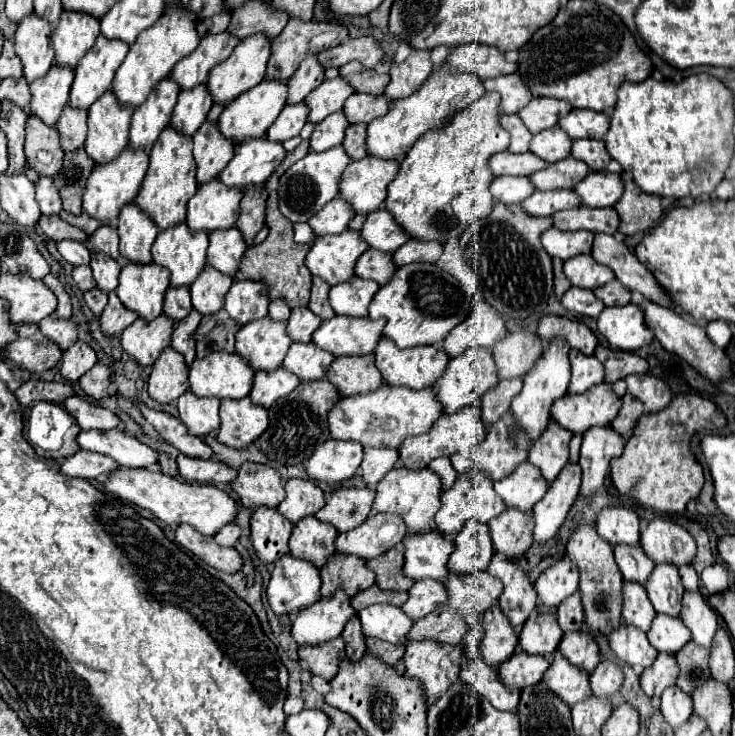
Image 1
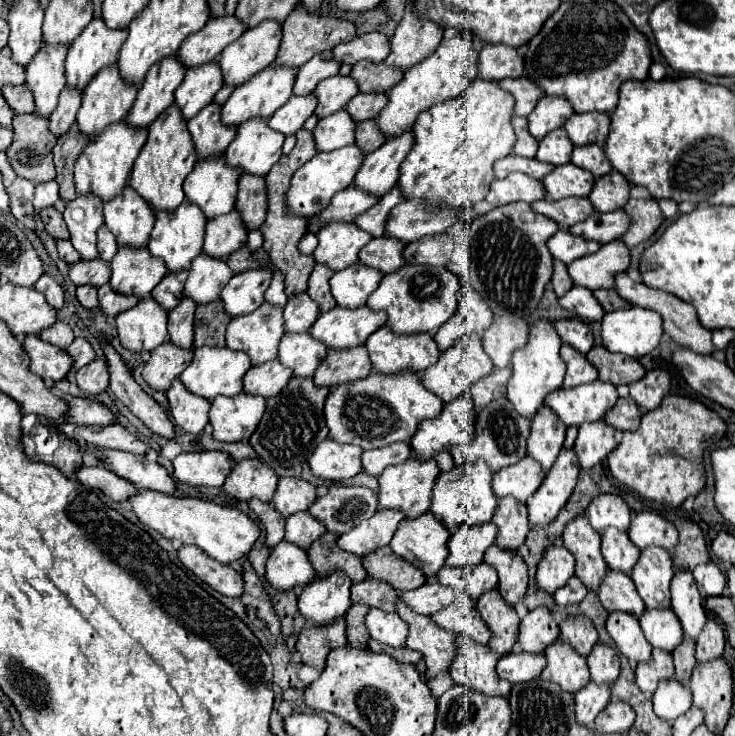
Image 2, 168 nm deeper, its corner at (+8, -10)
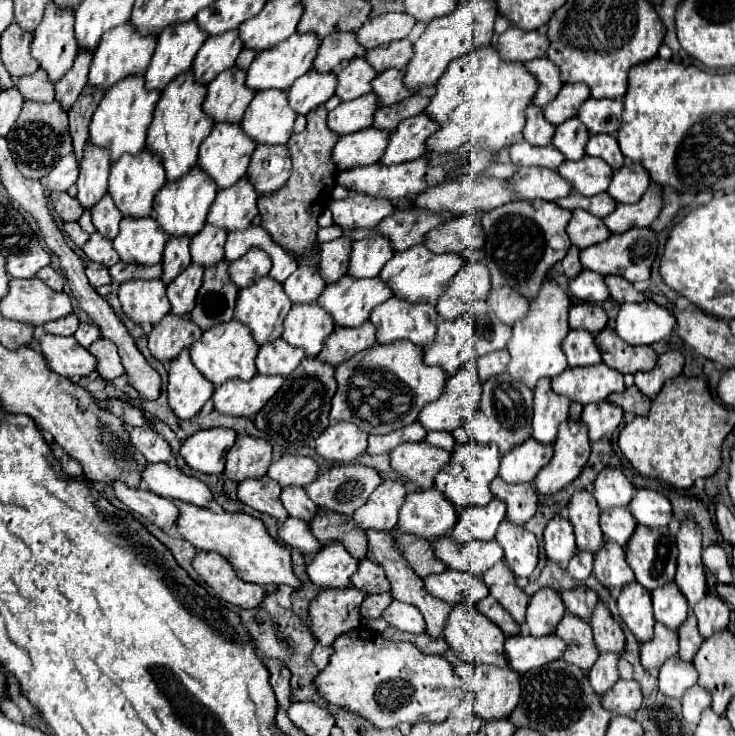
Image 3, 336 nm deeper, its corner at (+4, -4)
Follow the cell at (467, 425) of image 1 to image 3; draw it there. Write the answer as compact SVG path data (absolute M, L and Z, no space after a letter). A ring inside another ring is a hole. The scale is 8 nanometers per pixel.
M477 362L459 370L453 378L447 378L445 394L441 400L427 404L421 414L419 422L427 432L443 430L453 432L459 426L467 426L477 412L481 400L481 384L477 376Z

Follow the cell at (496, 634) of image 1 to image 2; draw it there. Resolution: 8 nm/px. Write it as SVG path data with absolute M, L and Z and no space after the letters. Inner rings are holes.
M497 588L481 596L481 600L477 602L477 610L481 618L487 622L487 626L493 630L493 638L489 640L489 646L497 654L511 652L519 634L519 616L509 604L505 604Z

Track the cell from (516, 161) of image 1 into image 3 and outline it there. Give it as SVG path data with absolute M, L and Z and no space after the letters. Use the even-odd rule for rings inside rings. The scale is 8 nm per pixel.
M525 140L513 144L509 148L511 164L515 166L543 166L543 168L559 168L559 164L565 160L565 156L559 150L553 150L553 146L529 146Z

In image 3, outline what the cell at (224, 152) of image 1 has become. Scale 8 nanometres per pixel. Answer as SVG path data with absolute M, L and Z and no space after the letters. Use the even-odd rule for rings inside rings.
M237 66L219 74L209 86L203 102L203 112L215 122L235 122L239 124L249 102L255 94L245 90L245 72Z

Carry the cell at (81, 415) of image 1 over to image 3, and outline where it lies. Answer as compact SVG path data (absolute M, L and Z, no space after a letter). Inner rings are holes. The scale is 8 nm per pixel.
M147 426L129 430L129 440L133 448L147 458L147 462L169 462L173 458L169 444Z

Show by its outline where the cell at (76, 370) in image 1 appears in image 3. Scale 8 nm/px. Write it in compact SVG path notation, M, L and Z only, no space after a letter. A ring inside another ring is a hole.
M81 322L81 324L79 324L79 330L77 330L73 336L75 336L75 340L77 340L83 348L89 348L97 338L101 338L101 332L97 330L95 324L91 324L91 322Z

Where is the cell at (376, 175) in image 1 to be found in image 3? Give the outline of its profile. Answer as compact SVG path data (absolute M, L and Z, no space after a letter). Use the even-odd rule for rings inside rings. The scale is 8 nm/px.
M423 114L401 122L401 126L391 132L389 146L385 148L379 164L391 166L421 158L425 154L425 138L429 138L435 130L437 122L425 118Z

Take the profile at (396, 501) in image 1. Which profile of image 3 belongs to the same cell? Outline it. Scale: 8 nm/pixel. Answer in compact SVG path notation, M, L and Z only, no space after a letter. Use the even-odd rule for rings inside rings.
M407 442L397 446L391 454L391 468L399 474L401 480L415 484L417 492L431 490L435 486L435 476L443 470L451 454L445 450L437 450L423 442Z

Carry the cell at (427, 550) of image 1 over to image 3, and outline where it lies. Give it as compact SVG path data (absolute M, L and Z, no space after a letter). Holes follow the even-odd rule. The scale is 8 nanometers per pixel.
M433 488L427 492L407 494L405 506L401 506L399 510L397 528L433 546L437 540L449 534L455 522L457 522L455 506Z

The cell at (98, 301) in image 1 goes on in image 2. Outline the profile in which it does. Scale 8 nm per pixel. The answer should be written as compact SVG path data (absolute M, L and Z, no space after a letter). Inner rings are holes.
M79 286L77 288L77 300L85 306L85 308L95 308L97 302L97 288L93 286Z

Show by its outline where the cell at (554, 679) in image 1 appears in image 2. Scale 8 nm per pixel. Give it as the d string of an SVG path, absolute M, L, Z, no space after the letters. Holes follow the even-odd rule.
M555 640L555 644L549 644L549 648L545 648L545 656L547 666L541 674L543 680L557 682L563 690L573 694L589 682L587 660L579 652L573 652L571 644Z

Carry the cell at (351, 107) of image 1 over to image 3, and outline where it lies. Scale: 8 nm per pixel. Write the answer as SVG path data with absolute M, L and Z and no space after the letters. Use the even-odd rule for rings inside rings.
M395 68L385 70L381 76L375 76L371 80L371 92L377 96L379 106L391 106L411 96L411 92L403 88L403 72Z

